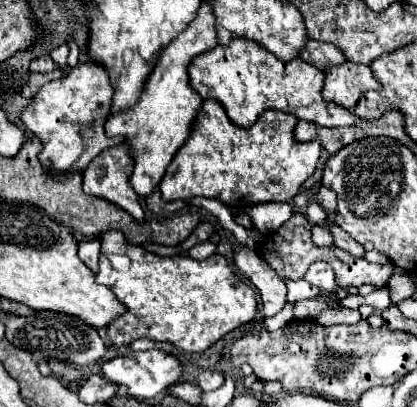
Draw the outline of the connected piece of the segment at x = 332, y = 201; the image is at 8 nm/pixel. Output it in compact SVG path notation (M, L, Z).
M321 186L319 192L317 192L317 202L327 210L327 212L335 212L337 208L337 198L335 198L335 192L327 186Z

